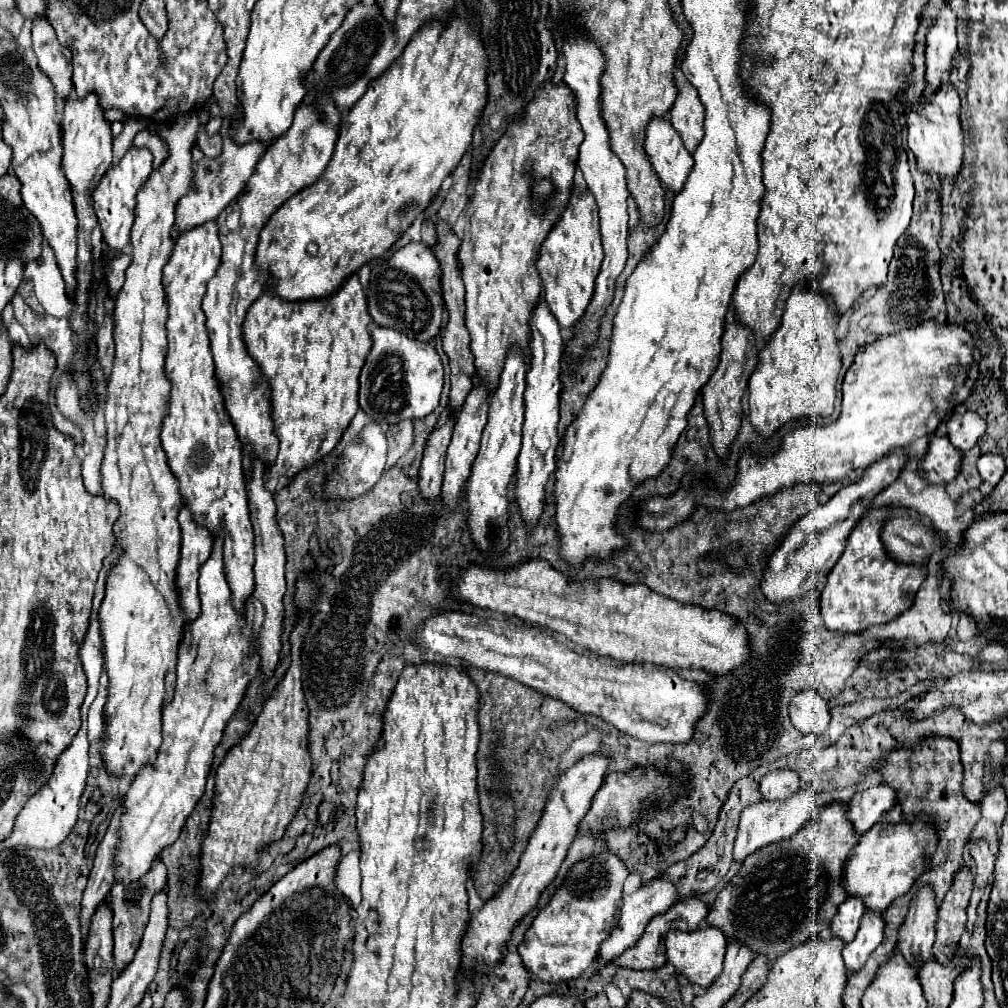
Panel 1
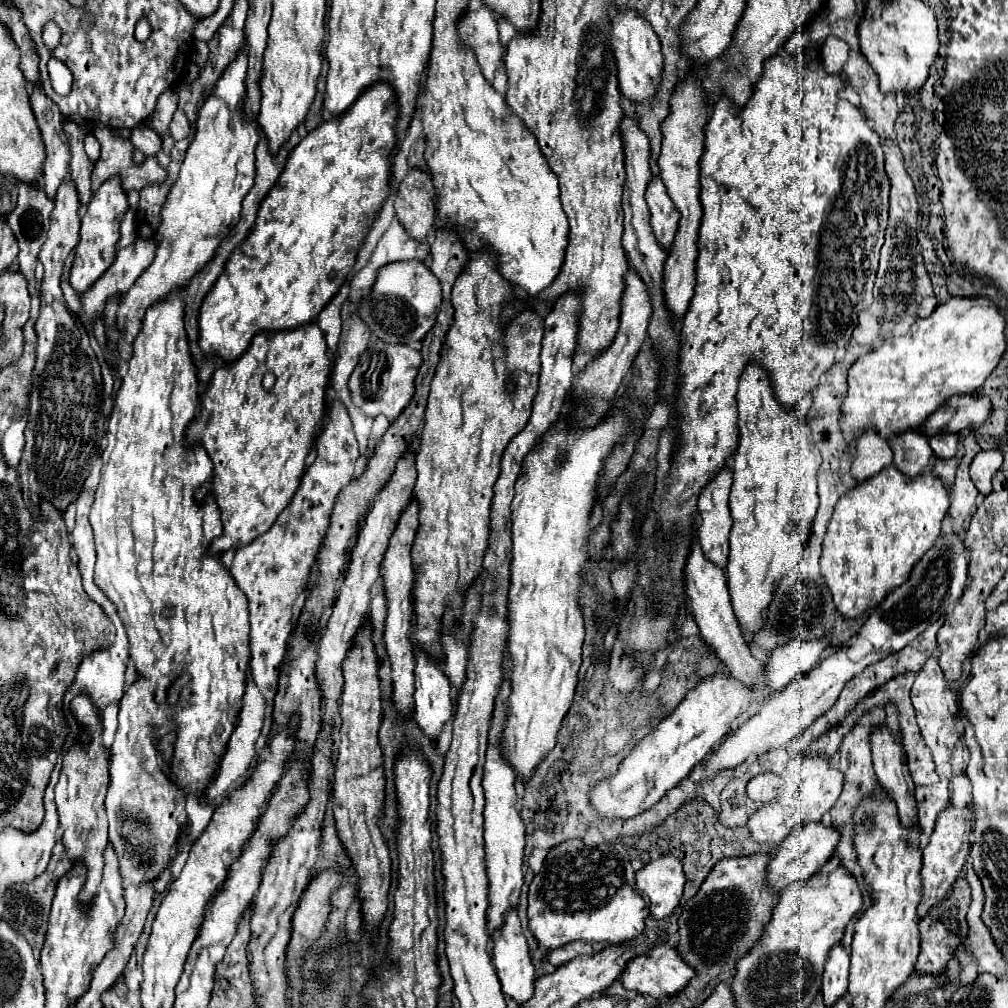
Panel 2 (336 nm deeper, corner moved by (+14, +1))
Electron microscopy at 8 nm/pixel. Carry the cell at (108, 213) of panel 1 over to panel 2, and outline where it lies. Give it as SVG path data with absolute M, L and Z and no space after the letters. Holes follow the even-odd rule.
M112 175L112 179L104 181L100 189L92 195L86 213L82 215L82 227L80 227L80 241L76 245L76 255L70 271L70 283L78 293L84 293L94 285L96 279L102 277L102 273L112 265L116 255L116 243L118 243L118 229L124 213L128 211L128 193L124 191L120 183L120 175Z

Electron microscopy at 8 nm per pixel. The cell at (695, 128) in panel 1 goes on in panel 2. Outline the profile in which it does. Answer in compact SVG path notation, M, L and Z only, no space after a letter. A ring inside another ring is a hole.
M636 11L618 13L612 19L612 47L618 63L618 81L620 91L632 103L644 103L656 97L660 83L662 83L662 69L664 69L664 55L662 45L654 29L646 23L646 19Z

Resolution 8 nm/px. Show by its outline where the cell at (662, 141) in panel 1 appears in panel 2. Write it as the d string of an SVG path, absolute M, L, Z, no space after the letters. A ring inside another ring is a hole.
M660 175L650 179L648 191L646 191L646 203L650 209L650 221L652 221L652 229L656 233L656 239L660 241L660 245L664 249L668 249L672 245L674 235L676 235L680 213L678 213L676 205L672 203Z

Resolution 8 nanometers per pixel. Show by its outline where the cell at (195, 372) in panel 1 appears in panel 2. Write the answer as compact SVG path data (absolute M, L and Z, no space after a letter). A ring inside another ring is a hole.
M174 291L172 295L168 295L168 299L160 299L158 303L154 303L148 309L148 313L144 315L144 321L142 321L142 329L140 329L140 333L138 333L132 347L134 347L134 351L132 351L134 355L130 359L130 369L128 369L128 375L122 379L122 387L118 389L112 417L108 421L108 429L106 429L108 447L102 453L102 479L100 479L100 485L98 485L96 495L94 495L94 505L90 509L90 523L94 527L96 551L98 551L96 583L110 597L110 601L114 601L114 605L118 607L118 613L120 613L120 617L126 625L128 639L130 639L130 659L132 659L132 663L138 671L136 672L136 680L126 689L124 697L119 702L118 731L116 731L116 739L112 743L110 787L108 787L108 795L106 795L106 815L108 815L108 821L110 821L110 843L114 845L114 849L120 857L120 873L124 875L126 883L156 879L160 875L160 871L168 865L170 849L172 849L172 845L178 837L178 831L180 831L182 823L186 821L184 797L188 793L196 793L196 795L202 793L202 789L212 781L212 775L214 775L214 771L216 771L216 767L218 767L218 763L220 763L220 759L226 751L228 739L234 731L234 721L236 721L236 717L242 709L242 695L244 695L244 687L246 687L246 665L250 661L248 601L244 599L244 595L240 595L240 587L236 587L236 583L232 583L232 575L228 575L228 567L224 567L222 557L220 555L210 555L212 539L222 535L220 509L218 509L212 493L208 493L202 501L196 501L196 497L194 497L196 489L200 489L202 485L212 481L212 461L210 461L208 453L204 451L204 447L200 447L200 443L186 447L188 425L196 419L196 413L198 413L198 377L196 377L196 369L194 369L194 363L192 363L192 357L190 357L186 331L184 331L184 291ZM182 673L188 673L192 677L192 681L182 687L180 701L174 707L168 707L166 691L172 685L172 681L176 677L180 677ZM168 731L176 731L178 735L176 735L176 743L174 743L172 769L170 769L170 772L164 773L160 768L159 761L157 761L156 741L160 741L160 735L166 735Z

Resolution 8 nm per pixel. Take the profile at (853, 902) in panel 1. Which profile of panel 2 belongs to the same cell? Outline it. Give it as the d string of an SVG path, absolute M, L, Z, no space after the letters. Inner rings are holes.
M842 945L832 947L826 959L824 975L822 975L822 995L826 1007L830 1007L840 995L848 989L848 963L850 957Z

